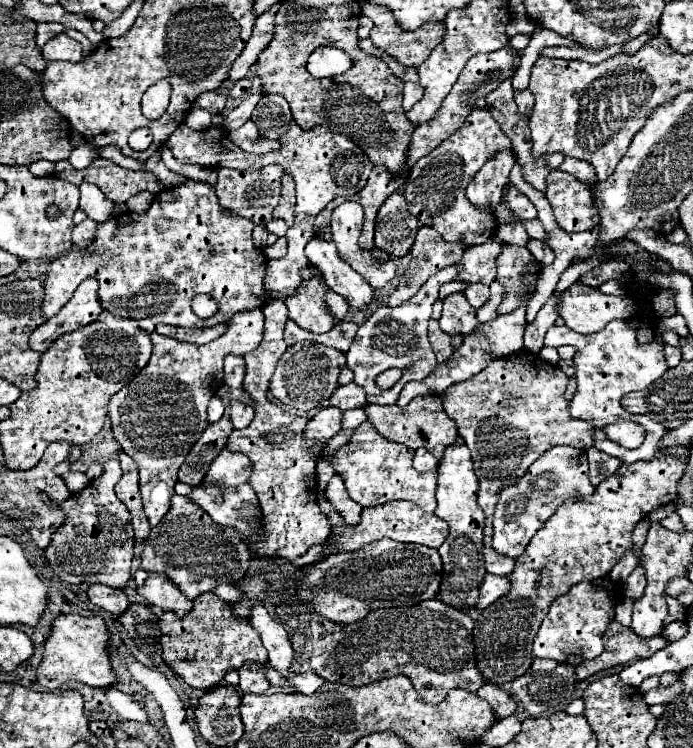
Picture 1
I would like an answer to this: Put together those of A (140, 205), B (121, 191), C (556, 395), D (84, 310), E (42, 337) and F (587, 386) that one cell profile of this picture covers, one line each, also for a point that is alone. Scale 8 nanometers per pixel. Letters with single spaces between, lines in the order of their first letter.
A
B
C
D E
F

